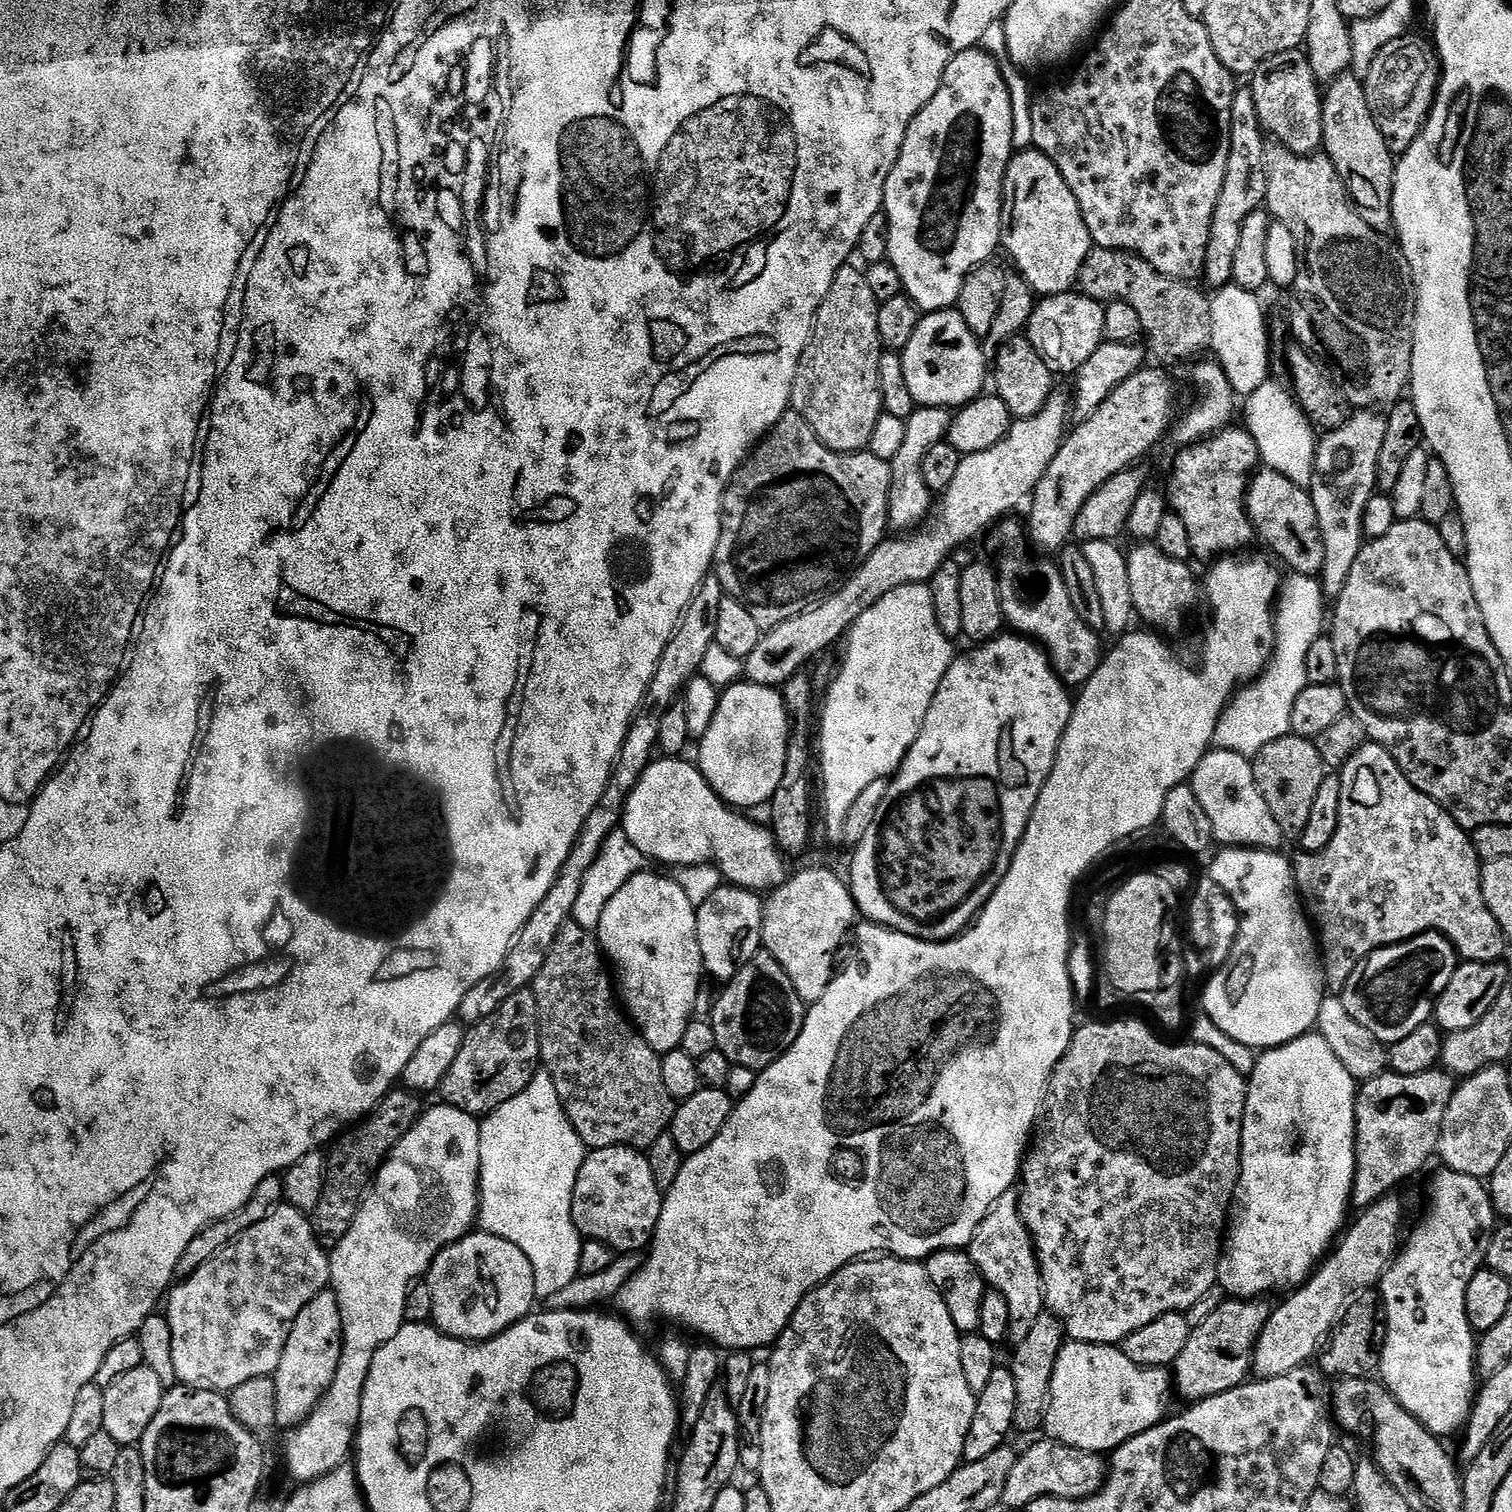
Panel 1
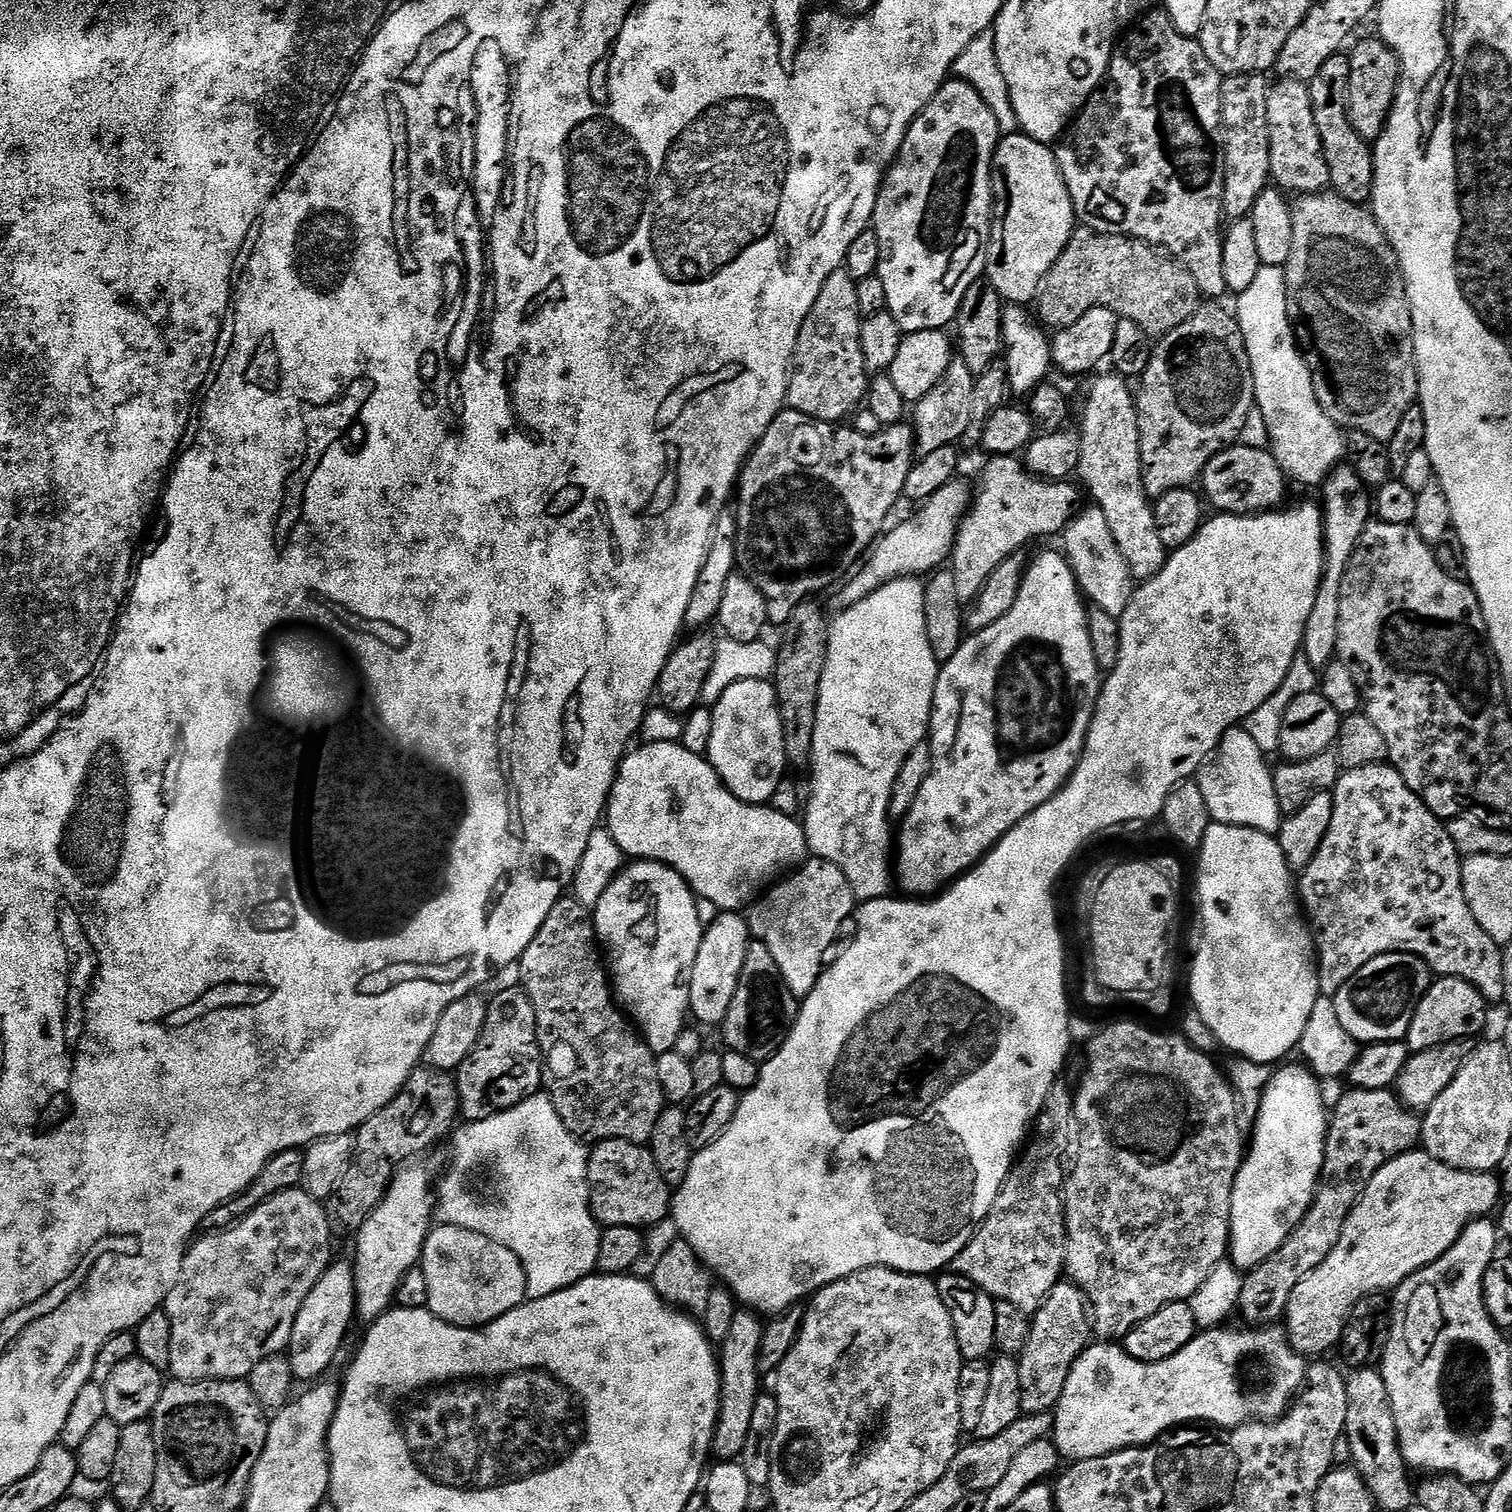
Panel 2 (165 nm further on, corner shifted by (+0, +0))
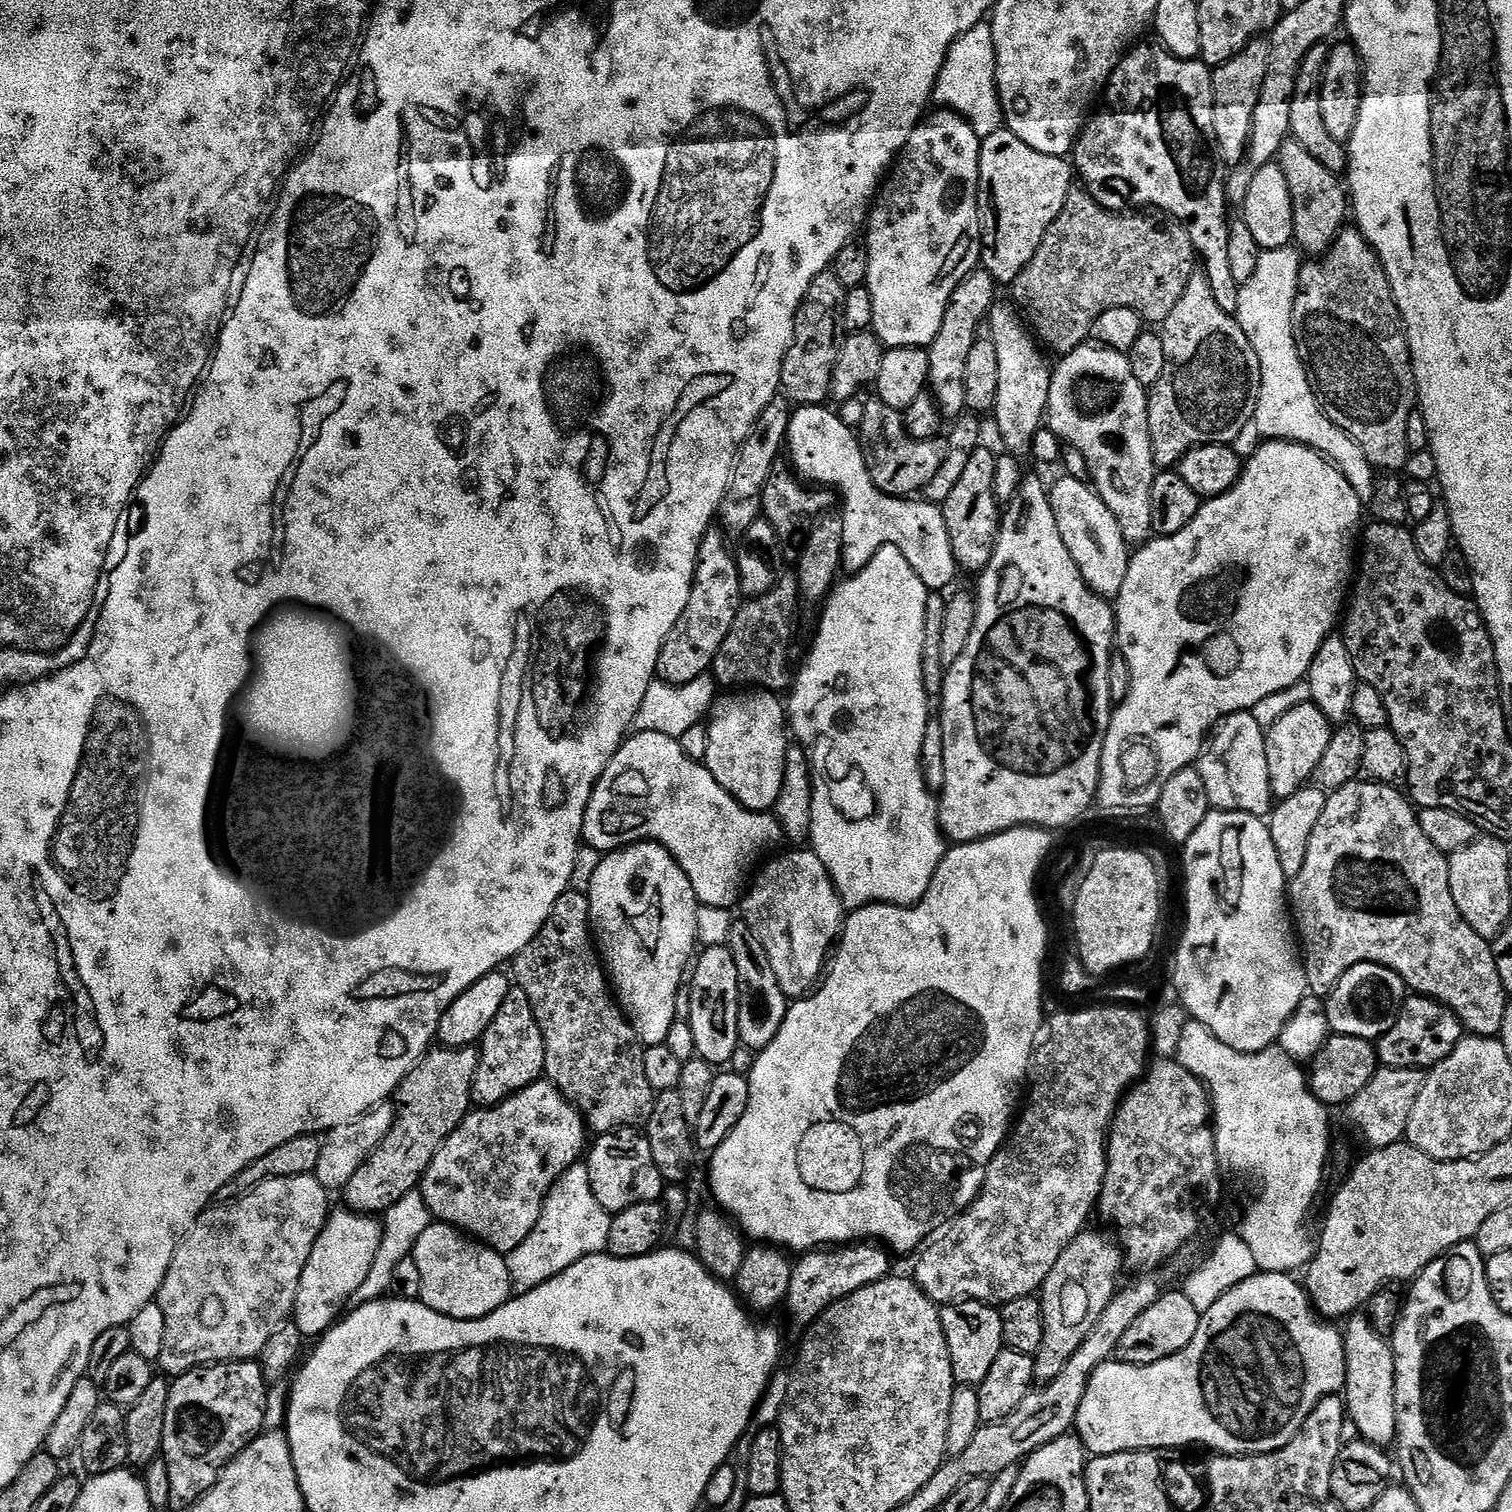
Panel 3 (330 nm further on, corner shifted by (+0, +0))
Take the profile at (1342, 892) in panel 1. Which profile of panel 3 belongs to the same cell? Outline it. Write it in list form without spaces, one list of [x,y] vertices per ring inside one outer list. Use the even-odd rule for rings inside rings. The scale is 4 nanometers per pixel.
[[[1357,778],[1329,795],[1326,810],[1322,810],[1322,818],[1318,821],[1318,826],[1314,826],[1314,834],[1310,834],[1310,847],[1306,849],[1306,863],[1302,865],[1302,871],[1290,881],[1290,916],[1298,933],[1298,944],[1302,949],[1308,991],[1311,995],[1327,998],[1342,978],[1342,974],[1346,974],[1346,970],[1359,964],[1381,964],[1397,972],[1415,995],[1429,996],[1439,1004],[1454,1010],[1471,1035],[1499,1037],[1502,1018],[1506,1015],[1506,1006],[1510,1002],[1510,993],[1502,986],[1502,978],[1498,974],[1491,943],[1480,937],[1474,930],[1474,926],[1470,926],[1470,922],[1462,918],[1458,910],[1458,902],[1454,902],[1454,894],[1450,890],[1448,856],[1440,852],[1438,846],[1434,846],[1434,842],[1430,842],[1430,838],[1426,836],[1420,825],[1417,809],[1399,787],[1373,783],[1367,778]]]

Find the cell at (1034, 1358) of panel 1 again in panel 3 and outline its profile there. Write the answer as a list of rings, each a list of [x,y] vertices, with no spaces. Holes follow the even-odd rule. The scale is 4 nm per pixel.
[[[1091,1230],[1079,1232],[1070,1242],[1070,1246],[1062,1250],[1058,1262],[1054,1262],[1054,1270],[1050,1270],[1044,1287],[1038,1293],[1041,1312],[1044,1315],[1044,1333],[1042,1334],[1042,1346],[1034,1357],[1037,1385],[1050,1384],[1058,1378],[1058,1374],[1062,1374],[1066,1362],[1074,1358],[1074,1350],[1078,1350],[1078,1346],[1086,1342],[1090,1330],[1094,1330],[1094,1326],[1102,1318],[1102,1310],[1106,1310],[1106,1306],[1110,1306],[1110,1302],[1115,1298],[1122,1284],[1120,1271],[1125,1271],[1125,1268],[1124,1249],[1113,1237],[1111,1240],[1104,1232],[1091,1232]]]

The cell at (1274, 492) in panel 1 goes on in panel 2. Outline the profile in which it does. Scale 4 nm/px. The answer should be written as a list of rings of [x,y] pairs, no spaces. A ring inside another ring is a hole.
[[[1237,442],[1231,448],[1223,448],[1206,462],[1198,481],[1204,487],[1202,496],[1220,514],[1256,514],[1283,505],[1286,477],[1271,451],[1263,447],[1251,448],[1245,442]],[[1264,451],[1264,452],[1263,452]],[[1208,500],[1209,501],[1208,501]],[[1281,503],[1281,504],[1280,504]]]

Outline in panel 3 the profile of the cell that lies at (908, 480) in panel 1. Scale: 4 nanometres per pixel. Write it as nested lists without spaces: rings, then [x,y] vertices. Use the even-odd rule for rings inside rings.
[[[977,270],[970,273],[956,287],[954,294],[950,294],[950,302],[946,306],[946,314],[942,318],[942,330],[934,338],[934,342],[928,345],[928,388],[932,396],[936,399],[936,404],[940,407],[941,417],[959,418],[966,412],[966,358],[970,358],[970,350],[974,346],[977,336],[981,335],[982,325],[988,319],[988,313],[992,311],[993,304],[997,303],[998,285],[994,277],[989,272]]]

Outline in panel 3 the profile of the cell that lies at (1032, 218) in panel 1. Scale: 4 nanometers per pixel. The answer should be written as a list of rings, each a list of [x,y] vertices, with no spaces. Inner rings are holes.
[[[1001,130],[983,137],[980,146],[980,234],[982,237],[980,258],[983,271],[989,272],[989,274],[991,274],[996,280],[997,285],[1012,285],[1012,283],[1018,278],[1018,274],[1022,274],[1022,270],[1028,268],[1028,263],[1034,258],[1038,246],[1042,246],[1042,238],[1046,234],[1046,230],[1050,230],[1054,218],[1058,218],[1058,214],[1062,214],[1062,206],[1066,206],[1066,198],[1068,197],[1069,192],[1073,191],[1074,188],[1074,184],[1072,184],[1072,176],[1074,180],[1073,165],[1069,163],[1065,157],[1042,154],[1038,150],[1026,146],[1026,142],[1022,142],[1022,138],[1018,138],[1013,132]]]

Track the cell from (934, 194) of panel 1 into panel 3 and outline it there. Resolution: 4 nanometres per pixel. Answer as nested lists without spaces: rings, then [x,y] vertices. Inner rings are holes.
[[[947,110],[929,111],[917,124],[916,129],[910,134],[906,146],[900,151],[890,175],[883,181],[878,195],[871,205],[866,221],[868,237],[866,243],[870,254],[870,274],[868,275],[867,288],[870,298],[874,298],[874,322],[871,331],[875,332],[880,343],[885,349],[889,348],[923,348],[934,342],[938,330],[942,330],[942,318],[946,314],[946,306],[950,302],[950,294],[959,286],[970,273],[977,271],[981,263],[980,246],[980,146],[982,138],[972,128],[972,123],[959,116],[957,112]]]

